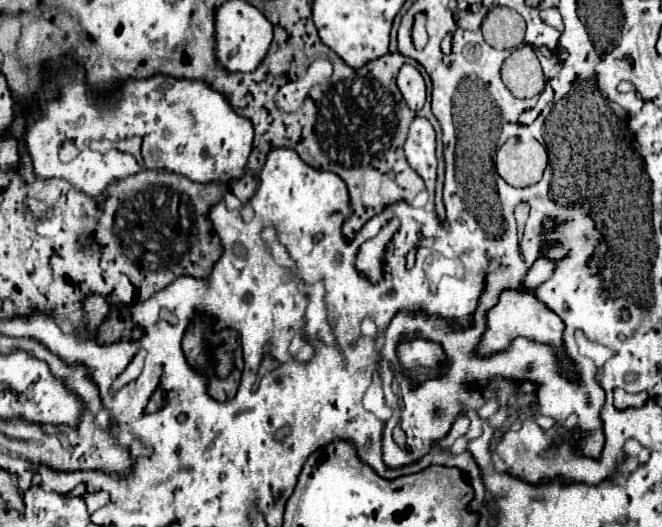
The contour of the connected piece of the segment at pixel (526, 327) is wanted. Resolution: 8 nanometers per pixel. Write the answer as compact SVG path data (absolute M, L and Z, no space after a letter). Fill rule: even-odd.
M539 253L537 261L531 265L531 269L527 271L527 275L523 277L523 287L521 289L503 289L499 295L499 301L495 307L491 307L485 315L487 319L487 329L475 349L477 357L491 357L495 353L503 353L513 339L517 337L525 337L543 345L549 345L557 357L559 357L559 365L561 365L561 375L569 381L579 381L579 375L573 371L573 361L567 357L565 347L563 347L563 329L565 323L561 321L561 317L557 313L553 313L547 305L543 305L537 295L533 295L533 291L543 285L555 271L555 259L545 257L543 253Z

